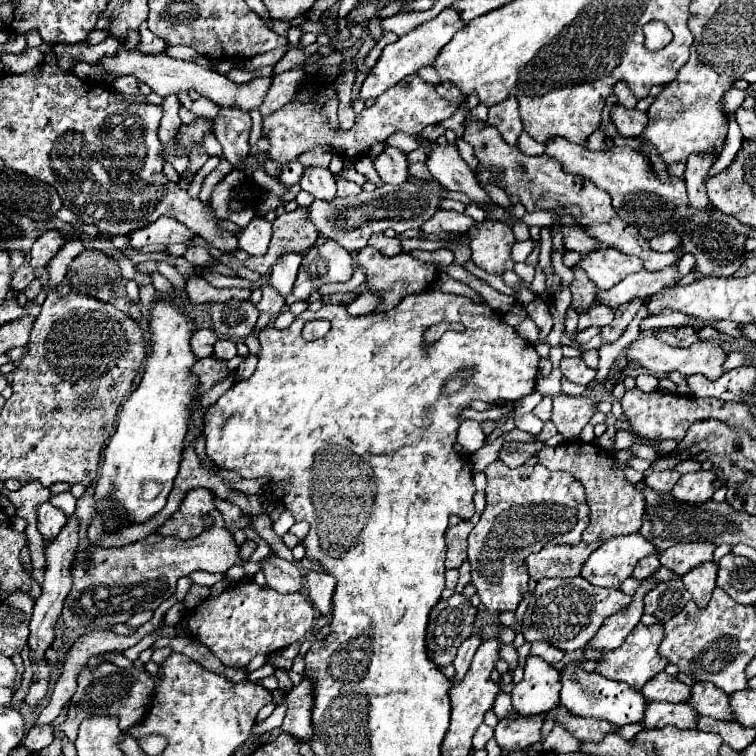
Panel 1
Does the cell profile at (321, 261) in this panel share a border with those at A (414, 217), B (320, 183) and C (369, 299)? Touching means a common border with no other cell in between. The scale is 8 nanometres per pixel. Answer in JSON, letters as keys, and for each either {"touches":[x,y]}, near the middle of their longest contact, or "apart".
{"A":{"touches":[341,245]},"B":"apart","C":"apart"}

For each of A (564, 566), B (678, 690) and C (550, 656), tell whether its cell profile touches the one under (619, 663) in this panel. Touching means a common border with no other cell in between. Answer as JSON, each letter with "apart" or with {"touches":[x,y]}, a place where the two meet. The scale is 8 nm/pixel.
{"A":"apart","B":{"touches":[650,679]},"C":"apart"}

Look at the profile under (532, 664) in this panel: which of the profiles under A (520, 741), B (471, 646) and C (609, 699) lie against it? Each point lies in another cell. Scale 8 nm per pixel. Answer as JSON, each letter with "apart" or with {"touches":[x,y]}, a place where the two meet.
{"A":{"touches":[530,715]},"B":"apart","C":{"touches":[560,686]}}

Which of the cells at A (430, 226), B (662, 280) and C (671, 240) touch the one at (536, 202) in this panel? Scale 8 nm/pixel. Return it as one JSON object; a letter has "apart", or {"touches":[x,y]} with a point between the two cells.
{"A":"apart","B":{"touches":[659,269]},"C":{"touches":[658,251]}}

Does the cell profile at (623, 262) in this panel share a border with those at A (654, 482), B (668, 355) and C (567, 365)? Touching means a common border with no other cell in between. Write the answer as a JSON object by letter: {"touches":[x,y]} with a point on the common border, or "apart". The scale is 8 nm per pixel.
{"A":"apart","B":"apart","C":"apart"}

